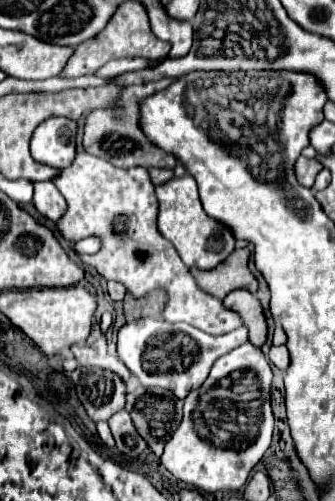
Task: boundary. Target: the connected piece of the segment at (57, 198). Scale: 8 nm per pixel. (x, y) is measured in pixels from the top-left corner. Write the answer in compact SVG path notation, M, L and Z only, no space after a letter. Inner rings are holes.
M37 182L33 188L33 204L37 212L49 220L61 218L61 212L65 212L65 198L59 194L59 190L47 182Z

